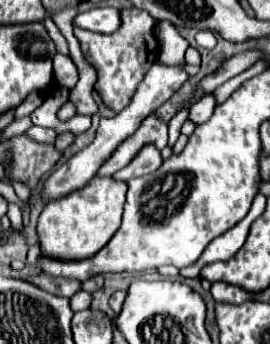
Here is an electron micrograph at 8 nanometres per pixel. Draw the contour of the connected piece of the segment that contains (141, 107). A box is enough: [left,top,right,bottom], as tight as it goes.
[40,63,188,203]

